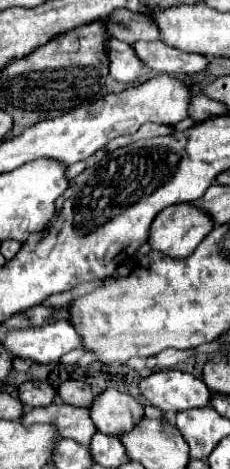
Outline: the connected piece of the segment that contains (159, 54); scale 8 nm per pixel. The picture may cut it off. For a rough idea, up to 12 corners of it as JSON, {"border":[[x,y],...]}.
{"border":[[162,41],[134,43],[138,59],[156,73],[196,75],[208,59]]}

